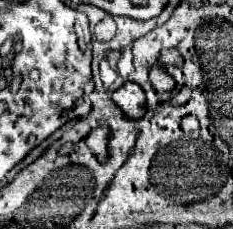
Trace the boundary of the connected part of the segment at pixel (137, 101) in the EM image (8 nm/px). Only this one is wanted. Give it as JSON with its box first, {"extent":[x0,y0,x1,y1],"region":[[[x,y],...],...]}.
{"extent":[111,81,147,119],"region":[[[127,81],[123,87],[119,87],[117,91],[111,93],[111,99],[121,107],[121,111],[129,117],[129,119],[141,119],[147,111],[147,101],[145,101],[145,93],[137,83]]]}

